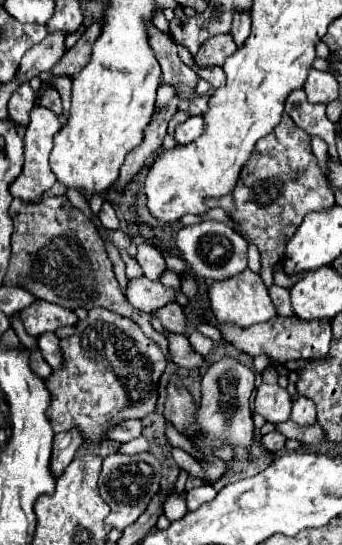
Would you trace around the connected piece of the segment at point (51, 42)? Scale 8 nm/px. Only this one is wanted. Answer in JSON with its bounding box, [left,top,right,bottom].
[16,31,64,83]

